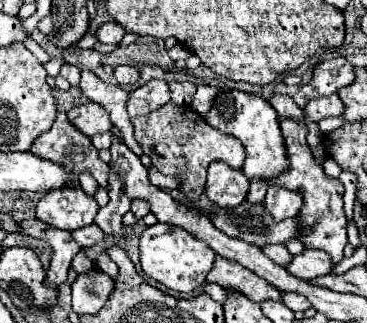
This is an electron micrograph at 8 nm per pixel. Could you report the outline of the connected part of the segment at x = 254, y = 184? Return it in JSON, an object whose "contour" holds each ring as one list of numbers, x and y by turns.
{"contour":[[250,181,250,193,246,197,248,203,262,203,264,201,264,195,266,195,266,189,268,189,268,183,266,181]]}

